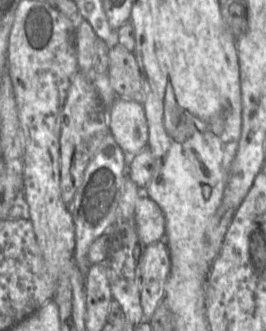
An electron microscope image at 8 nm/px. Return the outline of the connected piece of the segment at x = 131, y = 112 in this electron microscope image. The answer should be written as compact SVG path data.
M118 97L114 103L111 105L111 107L107 111L107 118L108 118L108 128L109 132L113 136L116 143L119 145L119 147L122 149L122 151L126 154L126 160L127 160L127 166L129 158L132 155L135 155L142 151L145 147L148 147L148 124L147 119L144 111L144 107L142 104Z

